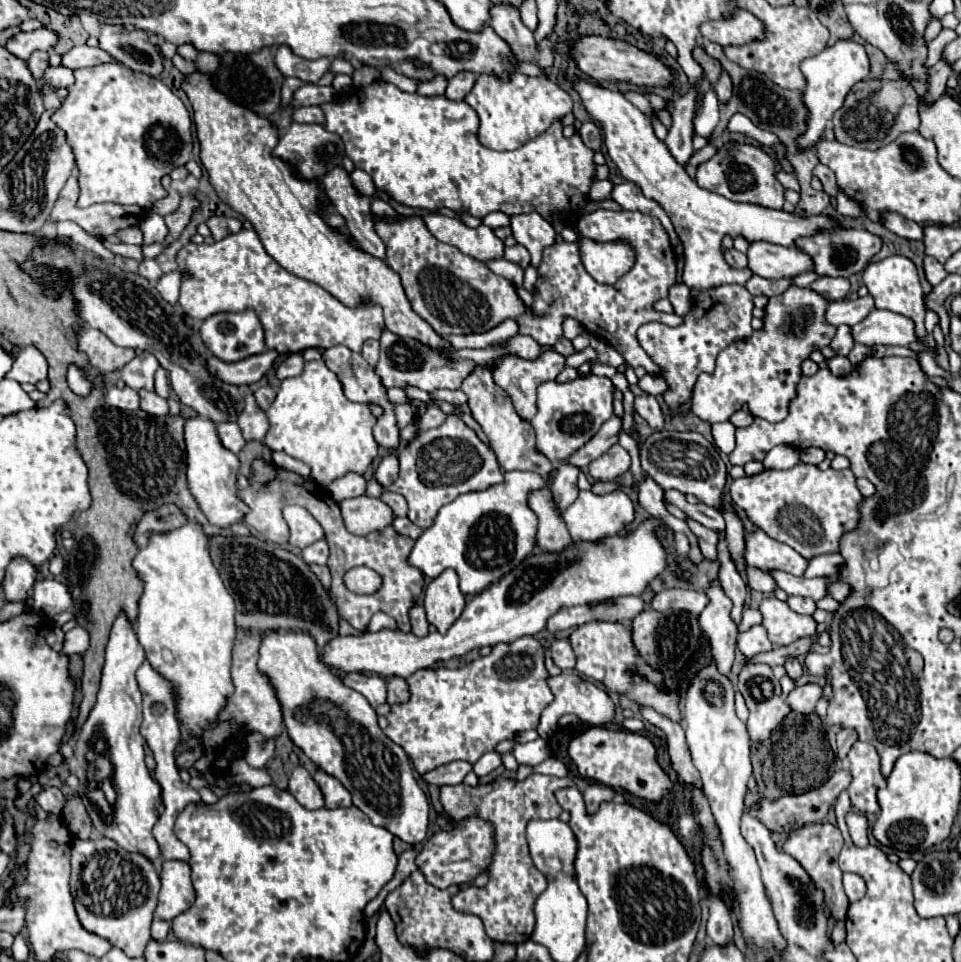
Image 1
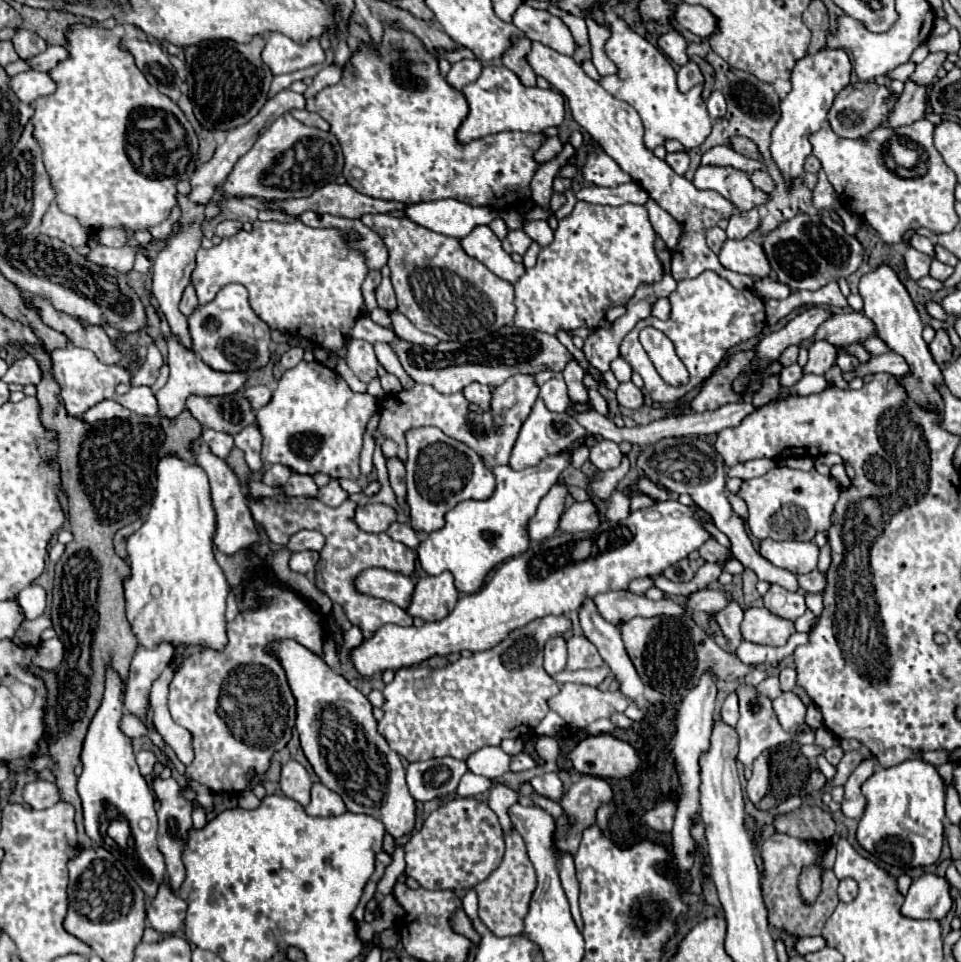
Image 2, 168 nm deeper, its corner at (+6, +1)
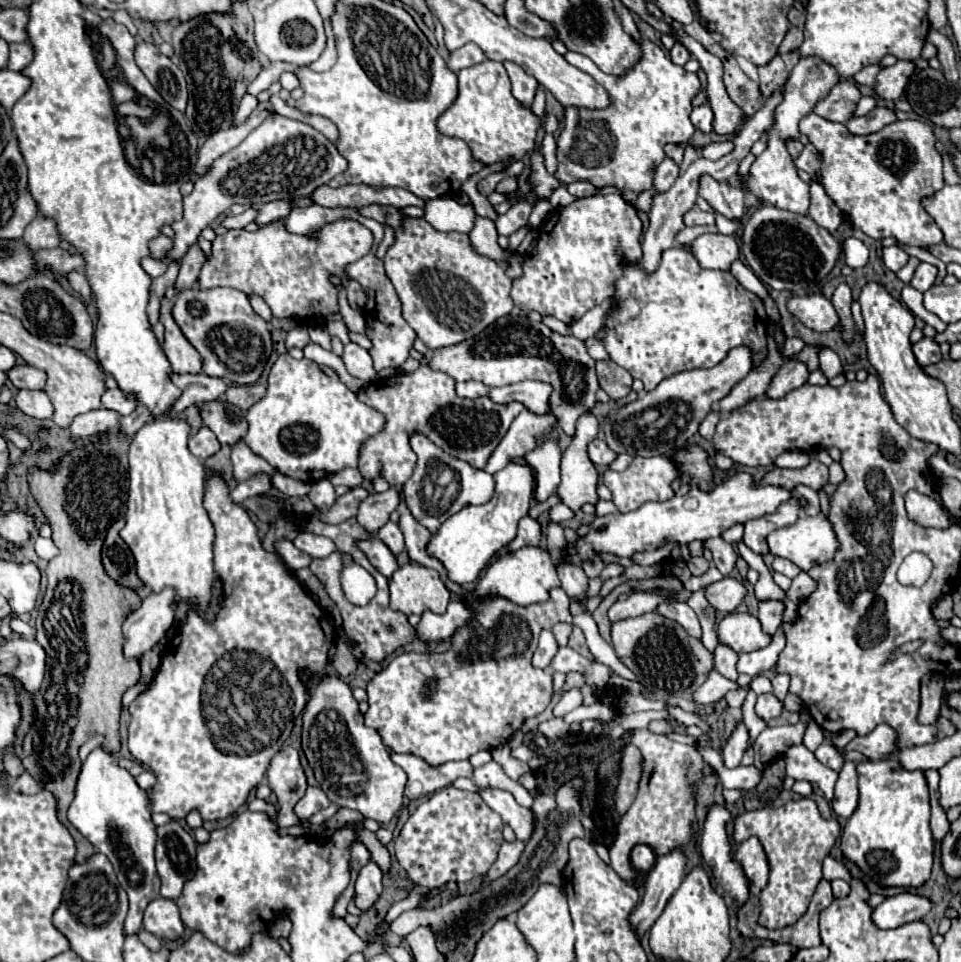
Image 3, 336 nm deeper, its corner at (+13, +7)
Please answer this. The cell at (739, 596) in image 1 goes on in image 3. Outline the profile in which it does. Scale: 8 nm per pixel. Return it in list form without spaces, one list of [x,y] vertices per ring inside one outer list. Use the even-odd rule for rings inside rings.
[[[717,643],[715,651],[715,669],[727,677],[727,679],[737,679],[737,653],[733,649],[727,649],[727,645],[723,643]]]

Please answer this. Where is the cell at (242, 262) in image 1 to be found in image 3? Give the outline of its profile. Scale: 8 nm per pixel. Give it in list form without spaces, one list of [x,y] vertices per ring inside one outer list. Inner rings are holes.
[[[351,219],[323,225],[319,241],[289,233],[283,221],[271,221],[253,233],[229,229],[225,235],[215,237],[211,255],[205,255],[199,289],[235,287],[247,295],[259,295],[269,305],[273,317],[289,317],[299,325],[323,325],[329,315],[339,313],[339,287],[331,283],[331,275],[341,279],[341,287],[347,287],[351,277],[343,269],[351,261],[365,257],[371,245],[371,231]]]

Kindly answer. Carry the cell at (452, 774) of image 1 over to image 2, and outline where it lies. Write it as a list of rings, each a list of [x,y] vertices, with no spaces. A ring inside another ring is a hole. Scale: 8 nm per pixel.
[[[452,757],[410,763],[406,769],[410,795],[420,803],[450,795],[456,791],[466,771],[468,771],[466,761]]]

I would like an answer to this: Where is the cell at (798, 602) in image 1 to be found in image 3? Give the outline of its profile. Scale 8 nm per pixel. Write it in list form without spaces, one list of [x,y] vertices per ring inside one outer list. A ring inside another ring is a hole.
[[[763,599],[759,601],[759,621],[763,623],[765,633],[773,635],[779,625],[783,623],[783,611],[785,611],[785,603],[781,599]]]

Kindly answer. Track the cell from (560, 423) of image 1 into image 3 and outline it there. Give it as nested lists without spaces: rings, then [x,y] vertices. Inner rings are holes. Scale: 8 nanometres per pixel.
[[[523,409],[511,423],[509,431],[501,439],[493,455],[489,457],[485,471],[493,475],[503,469],[509,461],[521,459],[525,453],[535,449],[535,445],[539,445],[539,437],[547,437],[557,427],[557,423],[559,421],[555,421],[551,413],[535,415],[529,409]]]

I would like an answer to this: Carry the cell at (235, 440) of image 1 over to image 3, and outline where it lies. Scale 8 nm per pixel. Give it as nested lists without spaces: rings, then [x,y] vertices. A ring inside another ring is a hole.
[[[205,425],[197,431],[197,435],[193,435],[189,439],[189,451],[199,459],[209,459],[219,449],[221,449],[221,445],[219,445],[215,433],[211,433],[211,429],[207,429]]]

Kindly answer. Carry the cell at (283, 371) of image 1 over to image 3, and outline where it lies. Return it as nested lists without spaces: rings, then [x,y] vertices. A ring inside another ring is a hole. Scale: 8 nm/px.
[[[295,327],[287,333],[287,339],[285,339],[285,347],[291,349],[291,347],[299,347],[303,349],[305,345],[309,343],[309,333],[305,327]]]

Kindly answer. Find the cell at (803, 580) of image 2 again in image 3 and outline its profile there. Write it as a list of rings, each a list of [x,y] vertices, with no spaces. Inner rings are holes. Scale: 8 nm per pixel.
[[[775,557],[773,569],[775,569],[777,573],[787,575],[789,579],[793,579],[793,577],[797,577],[797,575],[801,573],[801,569],[799,569],[795,563],[791,563],[791,561],[787,561],[787,559],[781,559],[781,557]]]

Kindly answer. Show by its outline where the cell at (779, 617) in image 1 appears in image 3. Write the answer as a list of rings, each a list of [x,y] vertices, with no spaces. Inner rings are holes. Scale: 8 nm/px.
[[[729,613],[721,619],[717,627],[719,641],[733,647],[737,653],[755,651],[771,643],[771,635],[763,633],[763,625],[751,613]]]

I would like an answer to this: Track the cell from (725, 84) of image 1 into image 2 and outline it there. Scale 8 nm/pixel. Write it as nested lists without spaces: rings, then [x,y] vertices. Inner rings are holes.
[[[712,91],[706,105],[708,105],[708,117],[712,121],[718,121],[726,115],[726,101],[724,101],[724,95],[720,91]]]

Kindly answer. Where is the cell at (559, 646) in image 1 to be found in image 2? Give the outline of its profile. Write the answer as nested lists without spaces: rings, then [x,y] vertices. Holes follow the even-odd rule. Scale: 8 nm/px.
[[[552,637],[544,649],[544,669],[548,675],[564,671],[566,667],[566,641],[562,637]]]

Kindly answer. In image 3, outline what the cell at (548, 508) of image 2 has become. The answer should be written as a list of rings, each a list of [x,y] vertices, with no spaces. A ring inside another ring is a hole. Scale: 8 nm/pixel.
[[[525,515],[521,521],[519,521],[519,531],[517,531],[517,537],[509,543],[509,549],[515,551],[515,549],[521,549],[525,545],[539,545],[541,541],[541,523],[539,519],[533,519],[531,515]]]

